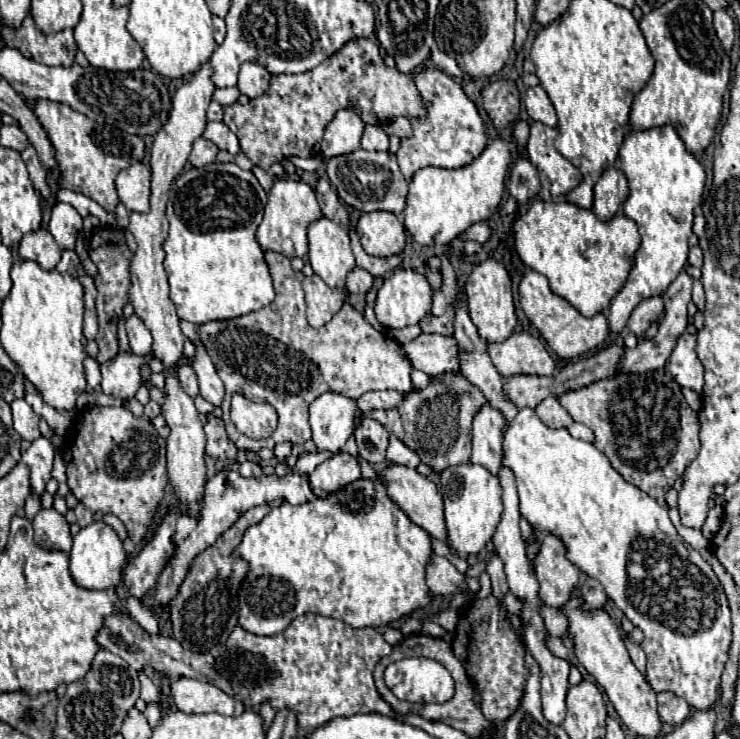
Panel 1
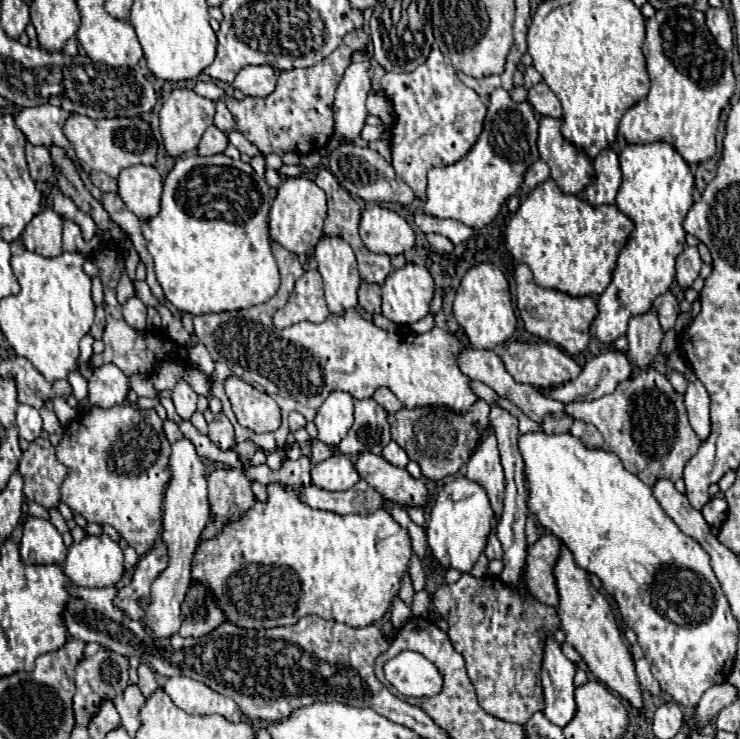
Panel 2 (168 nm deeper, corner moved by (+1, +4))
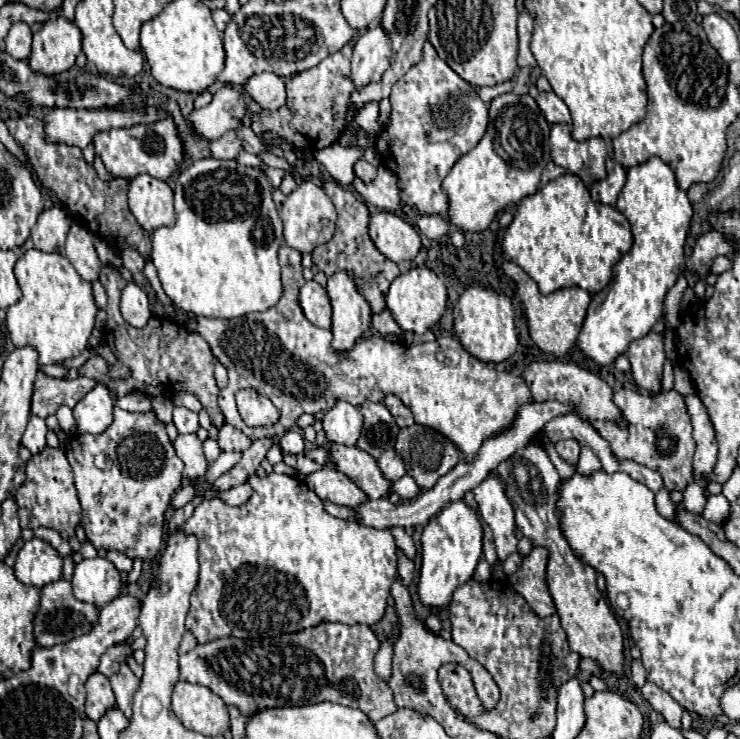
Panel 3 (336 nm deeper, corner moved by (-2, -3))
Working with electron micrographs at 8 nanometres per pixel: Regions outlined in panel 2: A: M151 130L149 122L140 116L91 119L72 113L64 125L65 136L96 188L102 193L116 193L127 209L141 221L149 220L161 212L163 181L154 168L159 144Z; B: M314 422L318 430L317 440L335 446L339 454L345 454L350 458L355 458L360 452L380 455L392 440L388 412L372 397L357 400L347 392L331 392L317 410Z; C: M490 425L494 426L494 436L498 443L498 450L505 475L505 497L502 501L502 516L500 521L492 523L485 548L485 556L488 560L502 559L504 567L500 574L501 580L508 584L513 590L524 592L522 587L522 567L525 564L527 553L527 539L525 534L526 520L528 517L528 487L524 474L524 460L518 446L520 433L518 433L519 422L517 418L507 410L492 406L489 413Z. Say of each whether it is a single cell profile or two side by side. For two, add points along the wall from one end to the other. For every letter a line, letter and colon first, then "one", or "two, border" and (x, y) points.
A: two, border (153, 166), (144, 163), (127, 166), (117, 176), (116, 193)
B: two, border (354, 399), (353, 423), (337, 446)
C: two, border (496, 522), (495, 533), (501, 546), (502, 558)

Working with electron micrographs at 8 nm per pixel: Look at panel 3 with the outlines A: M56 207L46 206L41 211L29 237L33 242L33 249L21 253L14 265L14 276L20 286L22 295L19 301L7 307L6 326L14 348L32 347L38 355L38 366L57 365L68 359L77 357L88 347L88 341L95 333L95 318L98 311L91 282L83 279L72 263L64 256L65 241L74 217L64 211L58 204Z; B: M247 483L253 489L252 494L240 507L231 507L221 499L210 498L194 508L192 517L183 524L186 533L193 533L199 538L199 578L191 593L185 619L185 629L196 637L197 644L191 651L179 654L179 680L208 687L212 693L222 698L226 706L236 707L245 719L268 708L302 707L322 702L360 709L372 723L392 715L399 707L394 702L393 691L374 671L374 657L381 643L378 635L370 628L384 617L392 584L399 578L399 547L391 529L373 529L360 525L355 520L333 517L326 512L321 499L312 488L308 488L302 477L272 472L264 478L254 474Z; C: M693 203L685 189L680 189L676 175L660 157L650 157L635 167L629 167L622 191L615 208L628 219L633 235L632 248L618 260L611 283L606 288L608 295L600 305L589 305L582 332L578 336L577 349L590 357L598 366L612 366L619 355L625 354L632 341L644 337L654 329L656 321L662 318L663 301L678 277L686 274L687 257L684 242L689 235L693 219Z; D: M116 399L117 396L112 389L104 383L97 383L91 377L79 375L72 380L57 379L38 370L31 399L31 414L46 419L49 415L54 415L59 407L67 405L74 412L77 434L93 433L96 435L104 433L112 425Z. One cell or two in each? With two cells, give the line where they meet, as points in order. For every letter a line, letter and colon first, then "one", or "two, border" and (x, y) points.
A: two, border (33, 248), (43, 252), (60, 252), (62, 254)
B: two, border (369, 627), (360, 623), (348, 625), (327, 621), (276, 636), (222, 636), (197, 644)
C: one
D: two, border (97, 384), (73, 407), (73, 410)

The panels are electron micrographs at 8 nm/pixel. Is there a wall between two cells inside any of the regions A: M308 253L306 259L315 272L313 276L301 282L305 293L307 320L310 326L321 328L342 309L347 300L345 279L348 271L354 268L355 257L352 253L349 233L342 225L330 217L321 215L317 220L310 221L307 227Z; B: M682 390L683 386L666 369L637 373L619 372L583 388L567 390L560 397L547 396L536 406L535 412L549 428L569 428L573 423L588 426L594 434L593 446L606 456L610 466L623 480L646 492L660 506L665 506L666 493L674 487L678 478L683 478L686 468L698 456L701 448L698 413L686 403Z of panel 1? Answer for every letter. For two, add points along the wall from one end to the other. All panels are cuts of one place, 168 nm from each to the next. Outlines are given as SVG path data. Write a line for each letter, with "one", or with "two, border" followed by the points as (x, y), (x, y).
A: two, border (315, 274), (319, 275), (331, 287), (344, 288)
B: two, border (559, 397), (558, 400), (574, 422)

